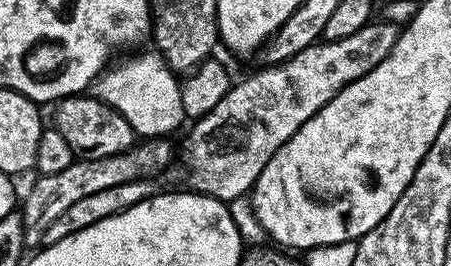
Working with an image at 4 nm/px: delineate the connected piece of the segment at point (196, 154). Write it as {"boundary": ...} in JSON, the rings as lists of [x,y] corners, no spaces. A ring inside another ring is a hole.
{"boundary":[[[375,19],[345,39],[316,43],[279,65],[267,65],[244,81],[236,80],[221,101],[191,125],[193,127],[183,141],[183,150],[180,153],[178,150],[177,160],[166,170],[165,176],[171,181],[180,181],[186,192],[200,193],[204,199],[216,197],[221,202],[230,203],[239,197],[246,198],[254,189],[261,171],[265,171],[265,163],[273,159],[277,150],[346,85],[373,71],[373,67],[393,51],[400,32],[400,26],[394,20]]]}

